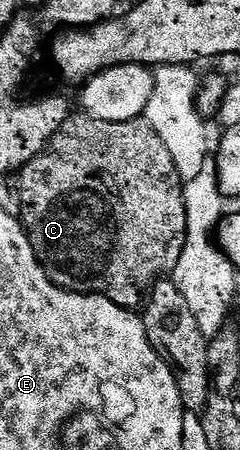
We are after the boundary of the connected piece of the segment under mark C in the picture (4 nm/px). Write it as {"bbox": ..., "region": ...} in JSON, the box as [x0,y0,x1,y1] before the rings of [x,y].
{"bbox":[16,111,187,311],"region":[[[84,111],[78,114],[78,117],[77,114],[70,115],[67,123],[63,123],[57,134],[49,140],[49,146],[35,159],[31,159],[31,163],[27,163],[20,169],[19,176],[16,178],[23,199],[19,220],[25,226],[25,233],[29,237],[31,247],[35,247],[37,258],[45,266],[47,275],[61,289],[71,289],[74,293],[100,293],[119,307],[137,311],[144,306],[153,285],[166,275],[172,274],[173,268],[179,263],[179,255],[183,255],[183,247],[187,239],[185,187],[175,167],[175,159],[171,159],[171,151],[167,151],[167,143],[159,139],[159,135],[150,127],[148,121],[138,119],[111,123],[107,119],[90,117]]]}

